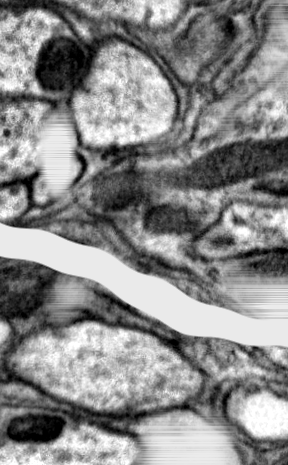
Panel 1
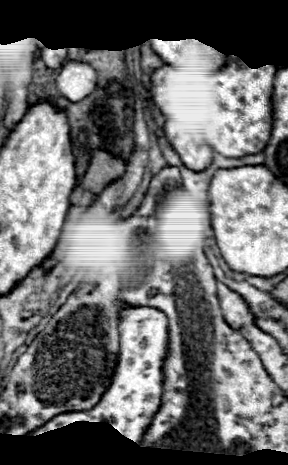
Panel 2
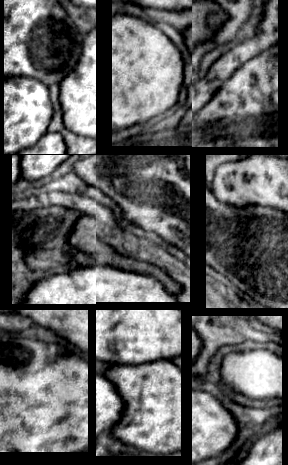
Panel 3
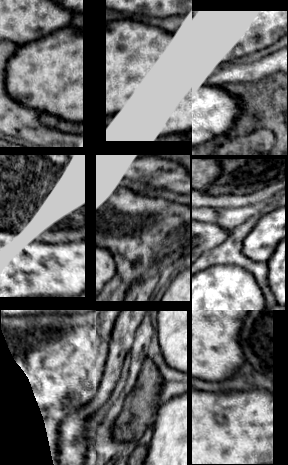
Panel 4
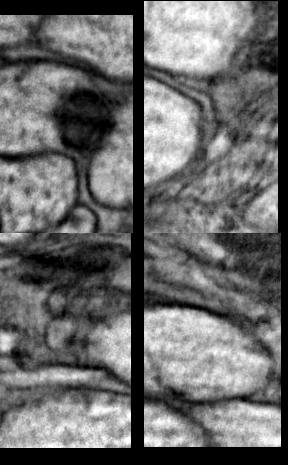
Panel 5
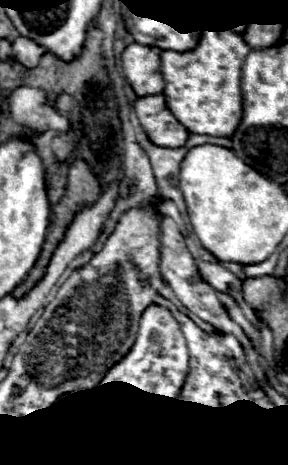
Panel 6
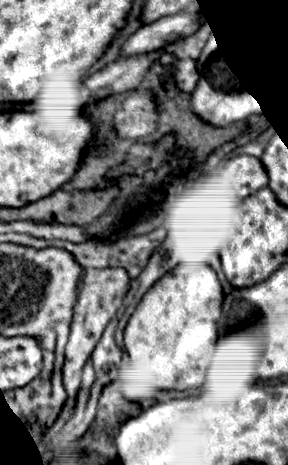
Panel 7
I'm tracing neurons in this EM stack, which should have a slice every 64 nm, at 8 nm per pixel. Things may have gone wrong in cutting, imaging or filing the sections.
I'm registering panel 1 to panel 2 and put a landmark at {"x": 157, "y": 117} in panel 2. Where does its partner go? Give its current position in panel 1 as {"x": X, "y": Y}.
{"x": 32, "y": 216}

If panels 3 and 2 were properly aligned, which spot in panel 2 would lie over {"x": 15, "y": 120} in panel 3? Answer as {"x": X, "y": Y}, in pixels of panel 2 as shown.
{"x": 226, "y": 122}

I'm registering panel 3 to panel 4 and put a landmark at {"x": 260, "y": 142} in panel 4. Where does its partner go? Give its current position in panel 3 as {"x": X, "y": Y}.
{"x": 33, "y": 261}

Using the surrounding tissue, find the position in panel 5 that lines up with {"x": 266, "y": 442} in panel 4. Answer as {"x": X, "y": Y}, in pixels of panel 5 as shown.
{"x": 111, "y": 25}

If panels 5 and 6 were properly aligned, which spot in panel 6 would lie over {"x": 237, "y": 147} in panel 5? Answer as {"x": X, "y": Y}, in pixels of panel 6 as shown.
{"x": 219, "y": 293}

